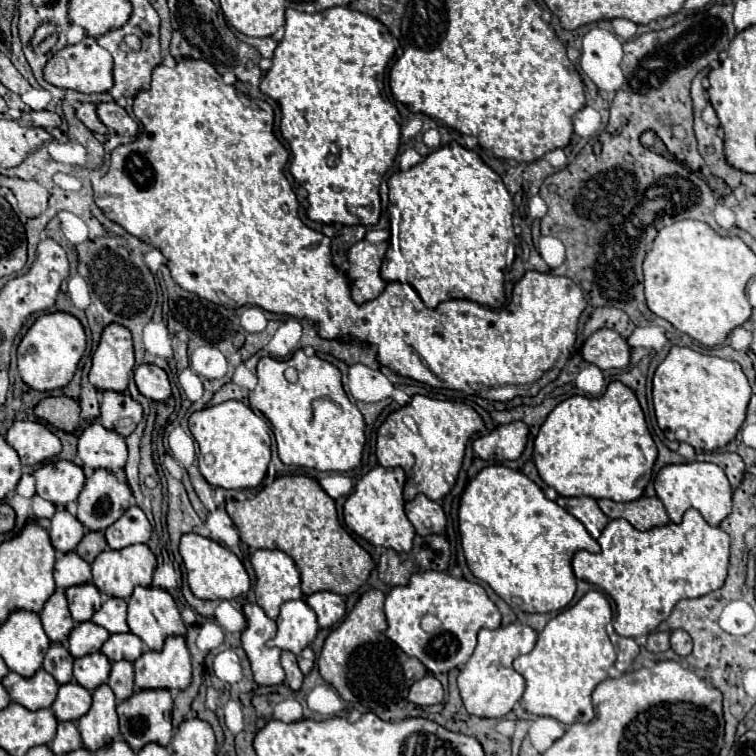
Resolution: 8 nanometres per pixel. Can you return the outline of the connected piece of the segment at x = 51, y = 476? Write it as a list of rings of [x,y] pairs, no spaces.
[[[67,459],[45,463],[33,475],[37,479],[37,495],[57,507],[65,507],[69,501],[75,501],[85,483],[83,467]]]

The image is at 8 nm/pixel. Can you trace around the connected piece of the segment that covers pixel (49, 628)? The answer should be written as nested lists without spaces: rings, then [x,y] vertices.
[[[57,589],[47,603],[41,609],[41,621],[43,621],[43,629],[47,633],[47,637],[51,641],[65,641],[67,635],[71,633],[75,621],[69,613],[69,603],[67,597],[61,589]]]

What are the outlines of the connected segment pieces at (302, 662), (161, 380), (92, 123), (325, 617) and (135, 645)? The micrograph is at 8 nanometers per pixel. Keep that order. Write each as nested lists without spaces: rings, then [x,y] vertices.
[[[311,647],[303,649],[299,655],[297,655],[297,663],[299,663],[299,669],[303,675],[307,675],[311,669],[313,669],[313,663],[315,663],[315,655],[311,651]]]
[[[143,363],[135,369],[135,383],[139,391],[153,401],[167,401],[171,395],[167,373],[153,363]]]
[[[83,103],[77,109],[77,119],[93,133],[107,133],[107,127],[97,117],[97,107],[93,103]]]
[[[317,591],[305,597],[307,605],[315,611],[319,627],[333,627],[345,617],[345,601],[331,591]]]
[[[131,631],[113,633],[101,647],[101,653],[105,653],[111,661],[119,661],[119,659],[135,661],[143,653],[143,641]]]

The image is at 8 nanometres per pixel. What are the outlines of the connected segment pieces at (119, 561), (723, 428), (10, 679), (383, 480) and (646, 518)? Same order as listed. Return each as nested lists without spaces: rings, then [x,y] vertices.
[[[145,543],[105,549],[91,563],[93,583],[111,597],[129,597],[135,585],[151,585],[155,555]]]
[[[671,347],[653,375],[653,407],[661,431],[669,441],[677,441],[675,433],[685,429],[685,441],[695,449],[725,447],[743,425],[749,399],[751,387],[739,363],[703,355],[689,347]]]
[[[45,669],[35,671],[35,675],[31,677],[9,671],[1,683],[5,685],[13,701],[25,705],[31,711],[51,707],[53,697],[57,697],[57,681],[53,681],[53,677]]]
[[[377,465],[367,475],[363,475],[353,493],[347,497],[343,505],[343,521],[345,525],[365,541],[369,541],[375,547],[395,549],[395,551],[409,551],[413,547],[415,529],[411,521],[405,515],[405,501],[403,501],[403,483],[405,483],[405,471],[401,467],[385,469]]]
[[[639,497],[629,503],[615,503],[611,499],[599,499],[597,503],[609,519],[623,517],[639,531],[647,531],[651,527],[669,523],[667,511],[657,497]]]

